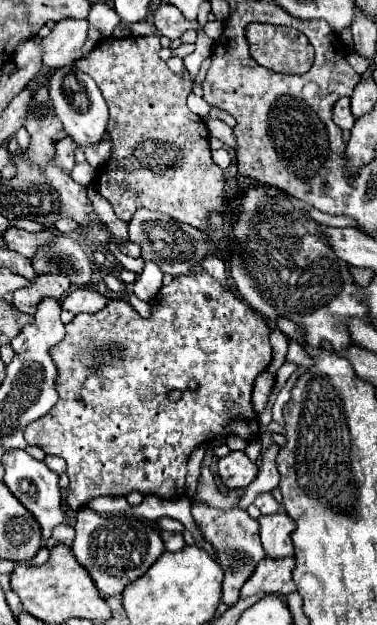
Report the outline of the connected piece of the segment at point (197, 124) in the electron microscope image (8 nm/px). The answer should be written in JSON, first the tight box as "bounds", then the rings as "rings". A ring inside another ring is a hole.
{"bounds":[76,36,226,230],"rings":[[[128,36],[128,38],[108,38],[100,40],[94,50],[76,62],[80,70],[90,74],[104,94],[110,110],[108,136],[112,142],[112,152],[108,162],[98,170],[94,180],[96,190],[112,204],[116,216],[126,224],[132,220],[138,208],[148,208],[172,216],[178,222],[186,222],[200,230],[210,230],[210,214],[226,212],[226,190],[224,190],[224,170],[212,160],[208,146],[208,128],[204,120],[190,112],[186,106],[186,96],[192,90],[192,80],[188,74],[176,76],[166,62],[158,56],[160,40],[158,36]],[[160,142],[168,142],[178,148],[178,154],[160,154]]]}

